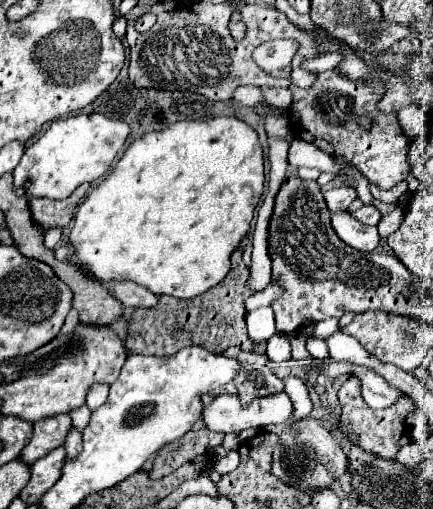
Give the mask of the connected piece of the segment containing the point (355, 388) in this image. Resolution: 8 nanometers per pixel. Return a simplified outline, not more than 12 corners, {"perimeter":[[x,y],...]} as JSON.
{"perimeter":[[349,376],[339,390],[341,428],[365,452],[395,458],[407,416],[417,410],[403,394],[373,410],[361,380]]}

